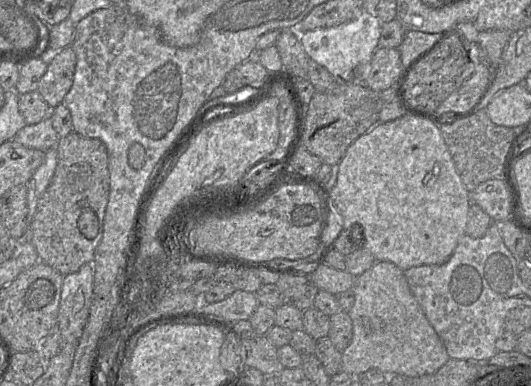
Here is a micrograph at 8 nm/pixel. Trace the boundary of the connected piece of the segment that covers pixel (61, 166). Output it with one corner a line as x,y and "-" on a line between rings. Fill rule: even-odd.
72,130
59,138
56,149
57,166
29,224
29,239
40,261
68,275
93,261
103,234
110,173
107,148
100,139
84,137

